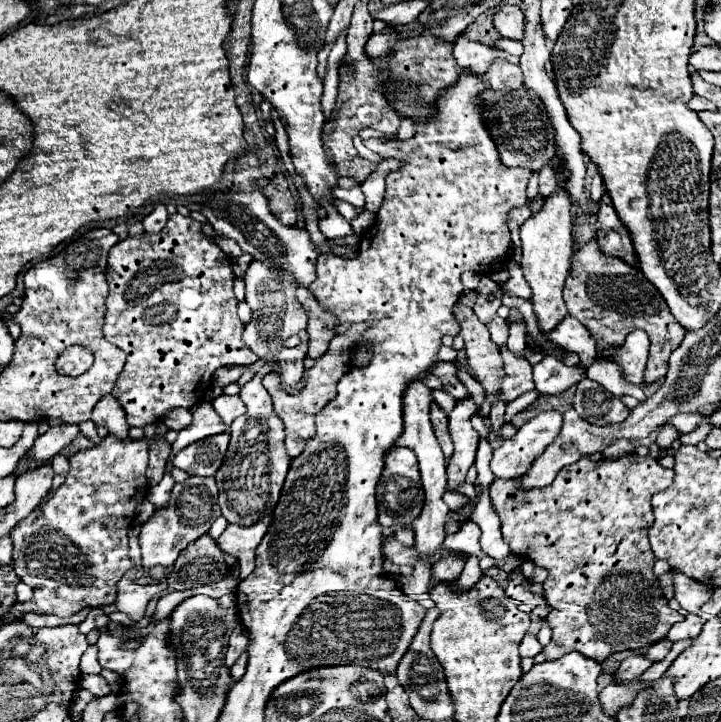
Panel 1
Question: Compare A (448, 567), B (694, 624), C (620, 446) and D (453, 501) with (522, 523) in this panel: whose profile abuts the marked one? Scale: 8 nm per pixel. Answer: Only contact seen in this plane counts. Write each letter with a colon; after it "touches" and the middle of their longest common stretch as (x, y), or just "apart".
A: apart
B: touches (673, 624)
C: touches (618, 457)
D: apart

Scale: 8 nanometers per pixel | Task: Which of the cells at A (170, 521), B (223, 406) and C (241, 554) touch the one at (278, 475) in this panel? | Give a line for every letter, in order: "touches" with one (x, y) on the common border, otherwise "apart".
A: touches (218, 495)
B: touches (245, 410)
C: touches (249, 524)

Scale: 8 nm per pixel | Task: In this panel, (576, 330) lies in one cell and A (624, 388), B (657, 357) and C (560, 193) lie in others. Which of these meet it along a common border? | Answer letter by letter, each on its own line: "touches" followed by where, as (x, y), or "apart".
A: touches (592, 363)
B: touches (588, 330)
C: touches (557, 325)

